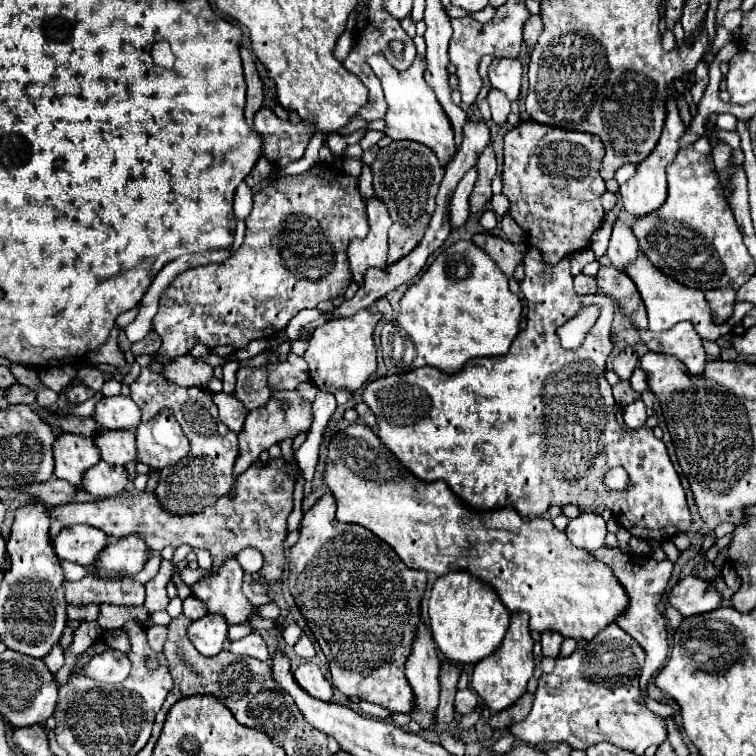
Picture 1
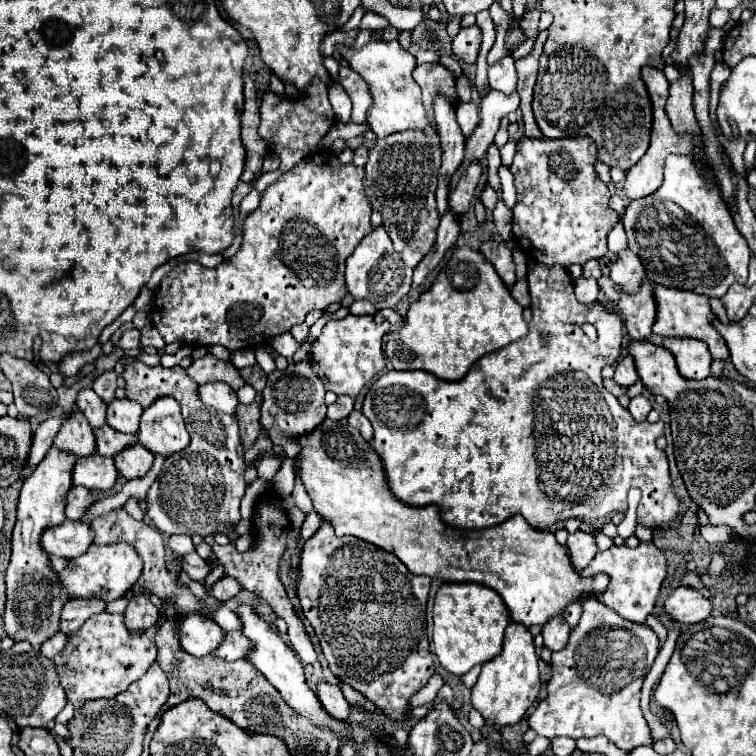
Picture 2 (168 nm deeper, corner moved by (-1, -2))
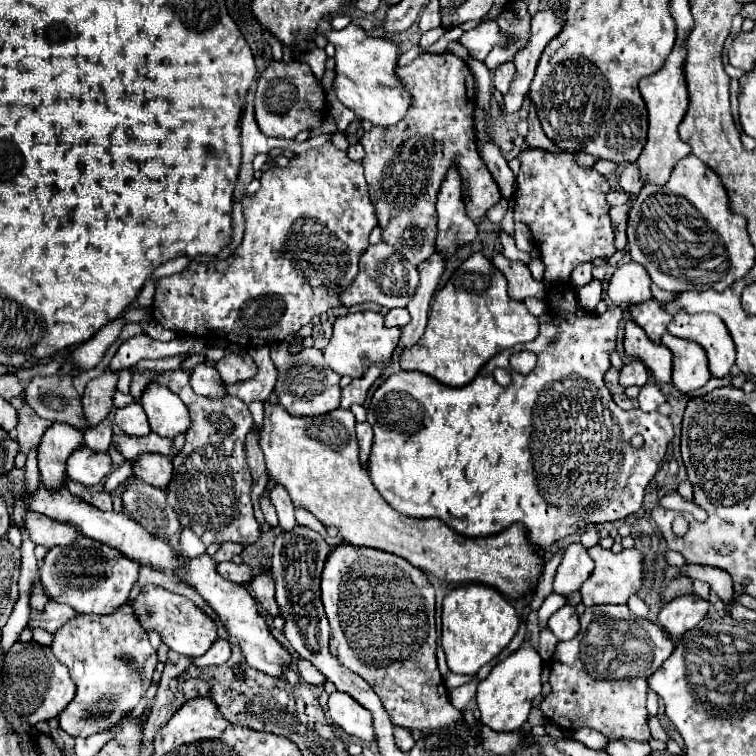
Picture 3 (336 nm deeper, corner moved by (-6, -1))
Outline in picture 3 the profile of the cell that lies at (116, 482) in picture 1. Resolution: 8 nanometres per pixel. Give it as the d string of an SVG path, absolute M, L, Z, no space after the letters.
M78 448L66 464L66 474L84 486L100 484L112 472L112 458L108 452L94 452L90 448Z

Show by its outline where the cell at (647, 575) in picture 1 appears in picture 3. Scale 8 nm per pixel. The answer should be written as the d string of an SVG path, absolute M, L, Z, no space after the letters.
M594 546L588 550L596 568L590 574L590 578L582 584L580 594L582 594L582 604L584 606L596 606L596 604L628 604L628 598L638 594L644 584L644 554L636 548L632 550L622 550L620 554L614 554L612 550L604 550L600 546Z

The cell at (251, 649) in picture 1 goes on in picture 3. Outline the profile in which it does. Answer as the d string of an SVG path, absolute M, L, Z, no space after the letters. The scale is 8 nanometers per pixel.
M218 638L212 646L210 646L210 650L204 654L204 656L200 656L200 658L196 658L194 662L198 664L198 666L216 666L216 664L226 664L228 662L228 658L230 658L230 642L228 640L224 640L224 638Z

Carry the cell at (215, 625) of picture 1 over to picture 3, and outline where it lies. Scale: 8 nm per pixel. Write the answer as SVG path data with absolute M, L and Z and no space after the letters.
M146 586L136 602L132 604L140 624L146 628L146 630L156 630L160 636L162 636L162 642L178 652L178 654L184 654L184 656L190 656L190 658L198 658L202 656L210 644L214 644L214 640L218 638L216 634L216 622L204 614L194 602L190 602L188 598L184 596L178 596L178 594L172 594L164 588L158 588L158 586Z

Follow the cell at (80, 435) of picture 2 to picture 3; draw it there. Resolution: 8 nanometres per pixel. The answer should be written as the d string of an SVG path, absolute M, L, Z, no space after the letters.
M104 372L102 376L90 380L86 384L86 390L82 394L82 408L84 408L84 422L90 428L96 428L100 420L104 420L112 406L112 394L116 392L116 380L118 374Z

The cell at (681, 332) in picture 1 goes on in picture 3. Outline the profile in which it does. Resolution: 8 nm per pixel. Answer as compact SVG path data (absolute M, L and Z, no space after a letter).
M662 334L662 344L674 354L672 382L680 392L700 390L710 380L706 350L692 340L682 340L672 334Z

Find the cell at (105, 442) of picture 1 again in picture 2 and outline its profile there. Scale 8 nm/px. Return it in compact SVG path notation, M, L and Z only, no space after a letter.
M139 443L121 451L115 459L115 467L125 479L145 477L151 465L153 465L153 453L149 453L149 449L145 449Z

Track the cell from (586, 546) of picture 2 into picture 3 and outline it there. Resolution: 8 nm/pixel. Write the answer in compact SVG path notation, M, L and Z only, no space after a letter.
M572 542L566 548L564 558L556 570L554 592L566 596L578 590L582 580L586 580L586 576L590 576L592 570L594 570L594 560L590 558L588 548L584 548L580 542Z

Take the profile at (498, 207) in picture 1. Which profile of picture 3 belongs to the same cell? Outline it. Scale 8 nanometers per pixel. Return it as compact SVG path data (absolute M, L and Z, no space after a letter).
M450 52L422 54L408 66L398 68L398 76L402 76L402 82L406 84L406 88L410 88L414 104L406 120L400 120L390 128L372 128L362 136L360 142L364 144L364 150L366 150L362 166L364 166L368 190L370 190L370 200L376 208L378 224L382 226L382 240L398 248L398 252L406 260L410 260L410 264L418 266L420 262L428 260L436 252L436 194L446 176L446 170L452 164L459 169L462 184L468 186L470 196L468 202L465 202L465 210L470 219L482 218L492 206L496 206L502 200L502 194L498 184L490 176L486 164L482 162L476 146L474 76L466 66L466 62L462 62L458 56Z

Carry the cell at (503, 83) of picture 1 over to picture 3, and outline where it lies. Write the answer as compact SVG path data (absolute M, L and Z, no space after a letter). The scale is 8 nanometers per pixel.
M506 62L506 64L498 66L498 68L494 70L494 88L500 90L502 94L506 94L508 88L510 88L512 76L514 76L514 64L512 64L512 62Z

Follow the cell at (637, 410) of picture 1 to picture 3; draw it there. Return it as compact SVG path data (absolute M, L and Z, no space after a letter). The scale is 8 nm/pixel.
M646 384L646 386L642 386L640 396L638 396L640 410L644 410L644 412L656 410L664 400L666 400L666 398L664 398L664 394L660 392L660 388L658 388L656 384Z

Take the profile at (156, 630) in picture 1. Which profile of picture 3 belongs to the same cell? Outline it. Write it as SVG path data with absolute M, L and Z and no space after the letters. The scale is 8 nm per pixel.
M128 604L110 616L74 616L66 628L54 632L50 650L58 662L70 670L70 676L76 684L74 700L58 716L60 728L74 738L88 738L96 732L104 732L112 728L120 716L126 714L126 710L130 712L136 708L152 682L158 662L156 650L148 642L146 630Z

